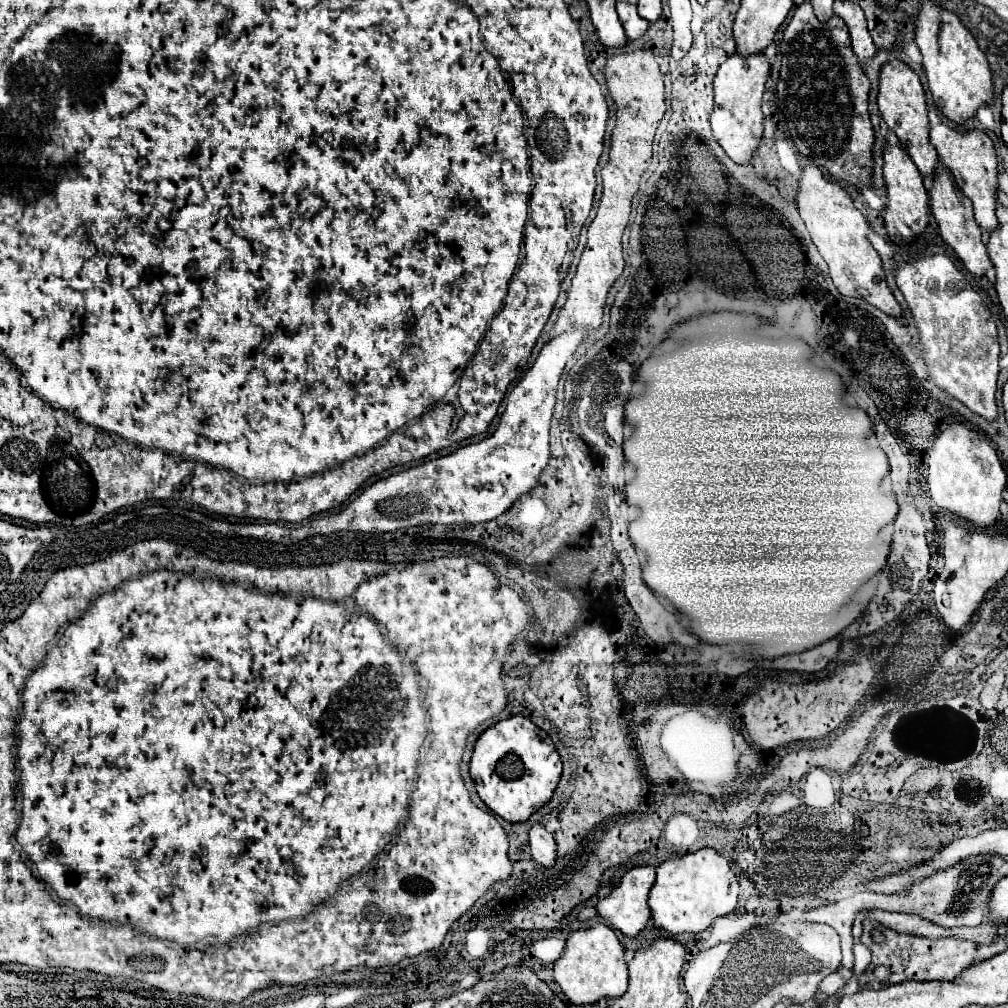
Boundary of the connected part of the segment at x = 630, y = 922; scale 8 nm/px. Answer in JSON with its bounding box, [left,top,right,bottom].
[597,866,655,936]

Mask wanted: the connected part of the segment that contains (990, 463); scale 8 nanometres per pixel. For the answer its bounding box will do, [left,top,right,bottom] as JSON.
[927,420,1007,526]

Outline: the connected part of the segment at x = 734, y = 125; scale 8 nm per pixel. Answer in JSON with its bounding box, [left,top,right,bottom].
[711,52,769,164]

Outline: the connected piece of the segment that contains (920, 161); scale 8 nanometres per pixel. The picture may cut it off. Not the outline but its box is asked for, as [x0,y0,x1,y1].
[877,60,937,174]

